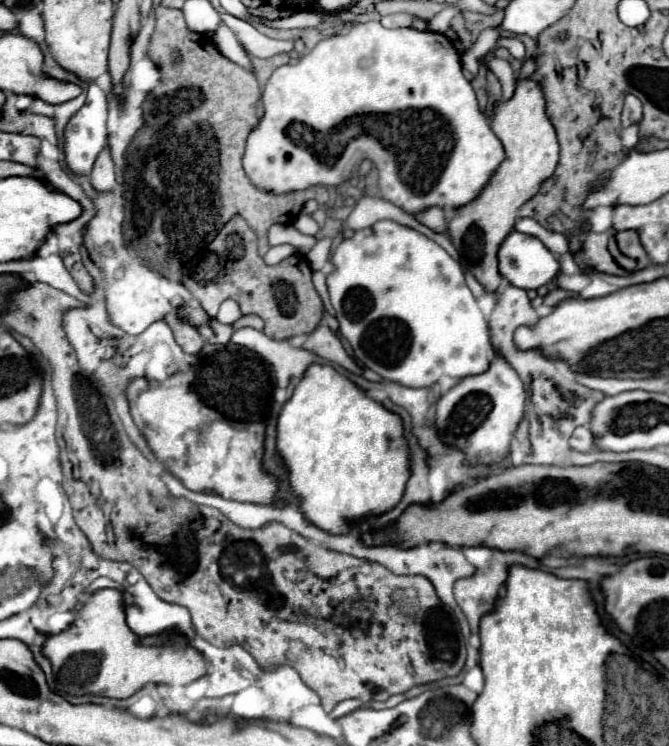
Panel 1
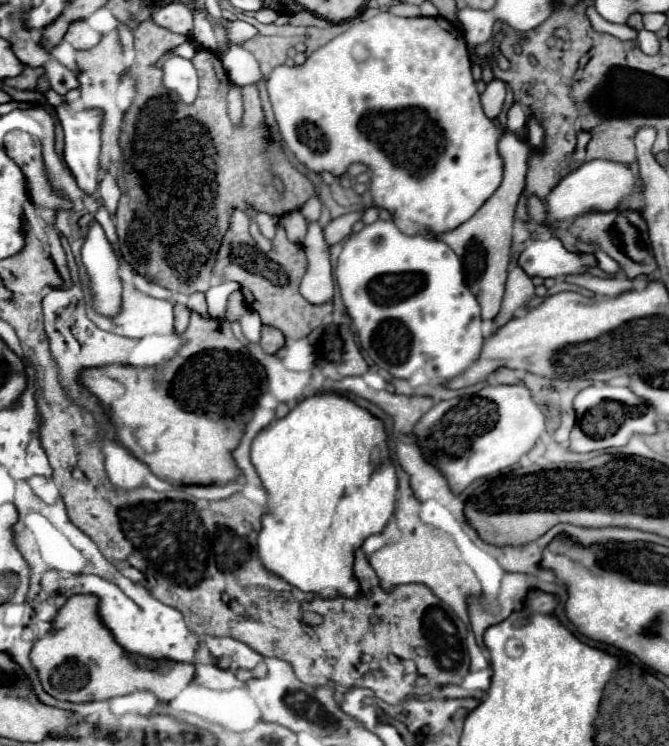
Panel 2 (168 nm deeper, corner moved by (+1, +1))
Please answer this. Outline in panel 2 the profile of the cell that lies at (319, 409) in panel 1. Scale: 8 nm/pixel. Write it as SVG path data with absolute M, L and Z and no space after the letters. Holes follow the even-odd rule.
M337 393L311 395L255 437L251 461L271 505L269 513L263 515L263 529L257 539L263 565L301 591L321 593L329 599L339 595L357 597L359 583L353 579L353 553L369 535L385 527L395 509L397 475L389 457L383 421Z

